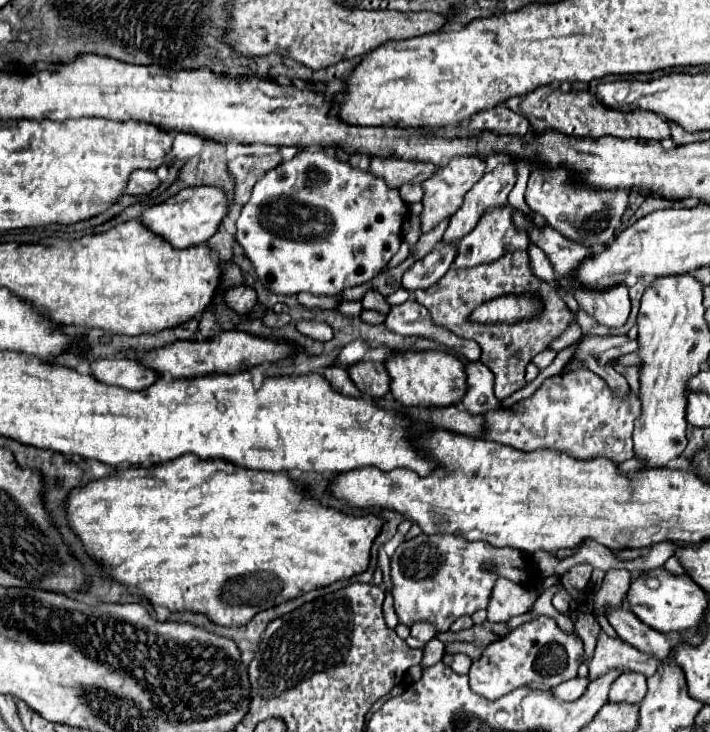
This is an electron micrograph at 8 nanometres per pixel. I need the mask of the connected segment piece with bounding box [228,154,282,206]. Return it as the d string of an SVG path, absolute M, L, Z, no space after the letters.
M270 154L270 156L238 156L228 162L230 172L236 178L236 188L234 188L234 202L244 206L250 200L254 184L272 168L276 168L282 162L280 154Z

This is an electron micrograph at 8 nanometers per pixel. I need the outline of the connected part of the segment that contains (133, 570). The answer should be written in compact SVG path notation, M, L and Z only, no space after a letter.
M186 454L186 456L180 456L178 460L166 462L162 466L152 466L148 470L146 468L128 468L128 470L118 470L118 476L92 480L86 486L80 486L70 492L66 510L68 510L68 522L70 522L72 530L84 542L84 548L88 550L88 554L94 556L96 560L102 560L106 566L106 572L112 574L112 578L116 582L120 582L124 586L138 586L150 598L150 602L154 606L164 606L170 612L182 612L182 610L202 612L210 620L214 620L216 624L222 624L222 626L244 626L262 610L268 610L286 600L298 598L310 590L330 586L338 580L348 580L356 574L362 574L370 562L372 542L380 534L380 528L384 526L382 516L344 514L344 512L338 512L334 508L320 504L314 498L304 496L302 488L290 478L288 472L248 470L248 468L238 468L236 464L230 464L228 460L200 460L196 454Z

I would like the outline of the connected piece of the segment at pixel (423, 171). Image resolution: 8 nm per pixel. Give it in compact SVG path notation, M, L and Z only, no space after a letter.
M372 158L370 172L376 176L382 176L390 186L400 188L402 184L418 184L434 176L438 170L432 162L414 162L414 160L402 160L402 158Z

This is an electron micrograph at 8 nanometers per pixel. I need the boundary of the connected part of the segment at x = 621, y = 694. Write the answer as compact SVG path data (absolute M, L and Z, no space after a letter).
M636 672L622 674L610 688L610 702L640 702L646 696L646 676Z

